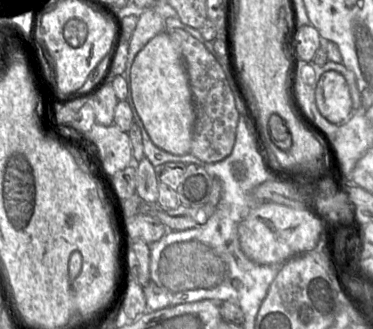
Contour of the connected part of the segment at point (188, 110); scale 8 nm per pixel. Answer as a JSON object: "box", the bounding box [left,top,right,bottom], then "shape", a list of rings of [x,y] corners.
{"box":[130,32,195,154],"shape":[[[168,32],[152,38],[137,54],[130,72],[131,96],[152,142],[173,154],[190,152],[195,111],[185,62],[178,41]]]}

